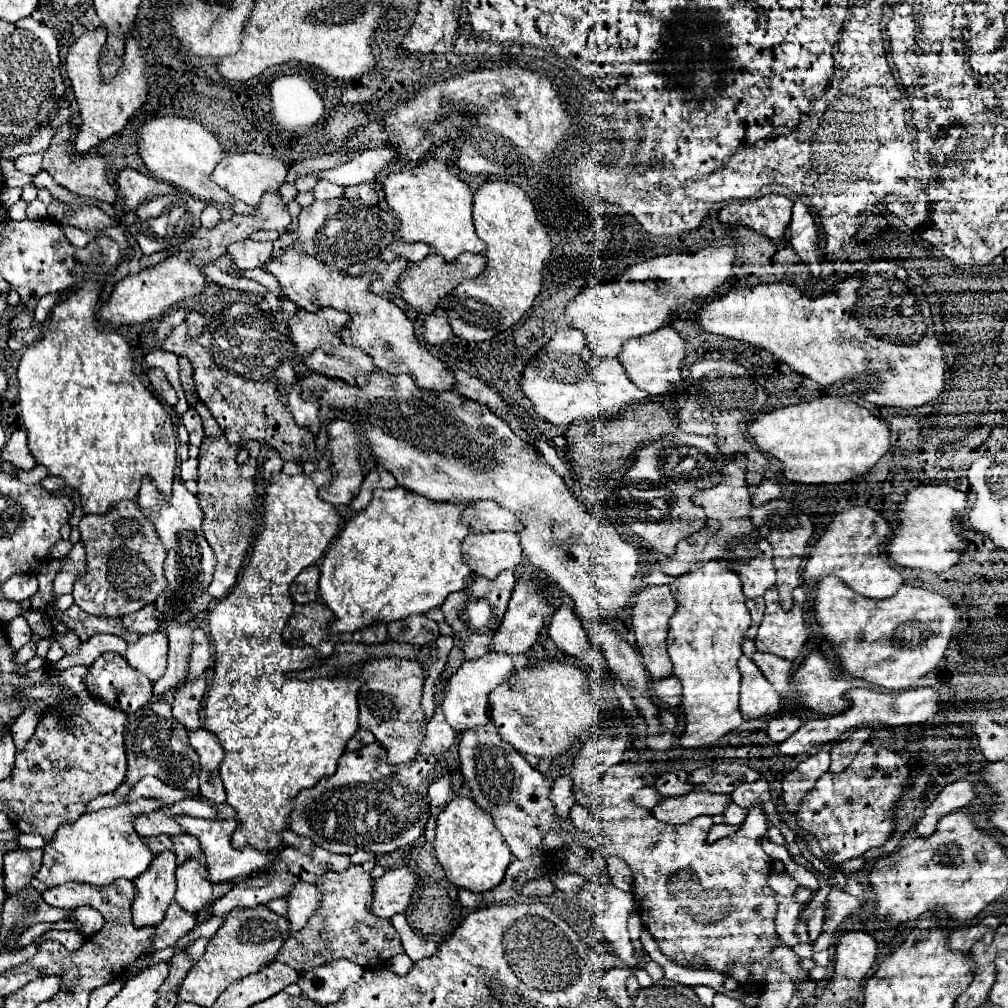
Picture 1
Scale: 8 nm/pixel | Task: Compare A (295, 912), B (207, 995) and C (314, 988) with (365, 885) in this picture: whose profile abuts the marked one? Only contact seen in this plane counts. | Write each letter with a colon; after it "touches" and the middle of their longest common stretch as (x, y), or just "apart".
A: touches (313, 913)
B: touches (280, 946)
C: touches (336, 960)

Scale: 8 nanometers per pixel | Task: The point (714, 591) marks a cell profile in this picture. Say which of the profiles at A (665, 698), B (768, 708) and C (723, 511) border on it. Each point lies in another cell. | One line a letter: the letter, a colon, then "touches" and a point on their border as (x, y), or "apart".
A: touches (681, 688)
B: touches (740, 687)
C: touches (726, 567)

